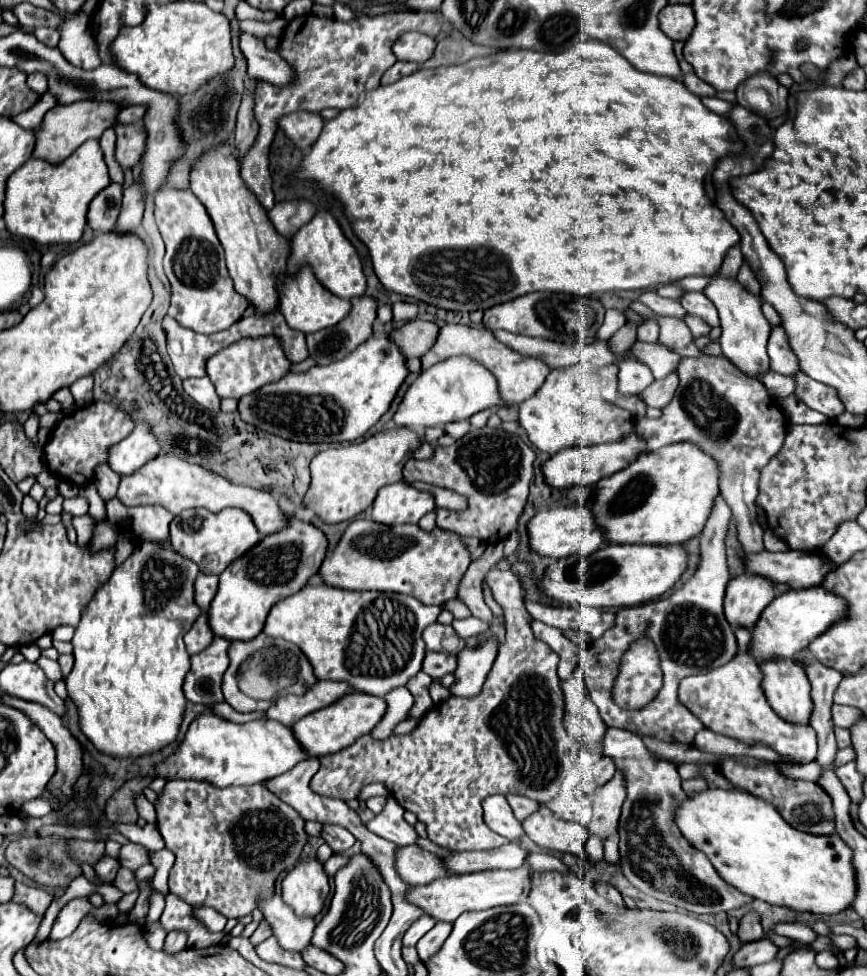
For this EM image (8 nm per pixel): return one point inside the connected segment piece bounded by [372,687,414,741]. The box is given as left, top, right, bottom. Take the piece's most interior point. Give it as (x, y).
(399, 699)

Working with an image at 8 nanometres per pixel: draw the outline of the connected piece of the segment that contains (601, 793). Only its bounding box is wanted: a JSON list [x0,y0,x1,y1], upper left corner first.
[588,773,624,841]

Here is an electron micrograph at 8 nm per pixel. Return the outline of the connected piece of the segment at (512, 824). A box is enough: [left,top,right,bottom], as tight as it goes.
[482,795,524,841]

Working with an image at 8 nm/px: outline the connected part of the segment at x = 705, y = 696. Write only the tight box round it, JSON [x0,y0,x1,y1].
[678,653,816,763]

